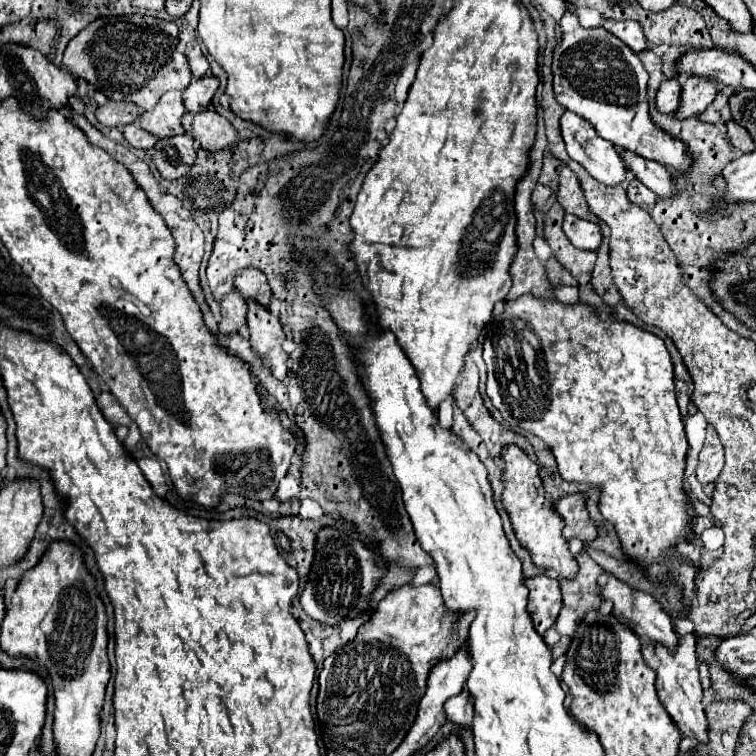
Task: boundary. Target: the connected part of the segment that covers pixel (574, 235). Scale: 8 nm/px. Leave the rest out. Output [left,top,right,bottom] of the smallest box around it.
[563,214,603,250]

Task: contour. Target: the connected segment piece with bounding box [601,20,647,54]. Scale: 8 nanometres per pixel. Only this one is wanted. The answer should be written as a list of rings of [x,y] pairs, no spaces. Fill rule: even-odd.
[[[603,20],[601,28],[605,28],[613,36],[617,36],[621,42],[625,42],[635,54],[641,52],[643,48],[647,48],[647,38],[643,36],[643,28],[639,28],[639,24],[635,24],[635,20],[631,20],[631,22]]]

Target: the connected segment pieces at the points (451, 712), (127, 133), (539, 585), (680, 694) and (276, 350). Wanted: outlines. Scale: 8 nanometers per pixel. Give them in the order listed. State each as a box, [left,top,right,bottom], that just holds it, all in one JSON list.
[[445,688,473,726],[123,124,157,150],[525,574,561,636],[655,636,707,744],[247,300,289,380]]

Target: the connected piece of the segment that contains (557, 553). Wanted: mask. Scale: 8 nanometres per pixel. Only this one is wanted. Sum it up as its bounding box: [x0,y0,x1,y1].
[503,446,579,578]

